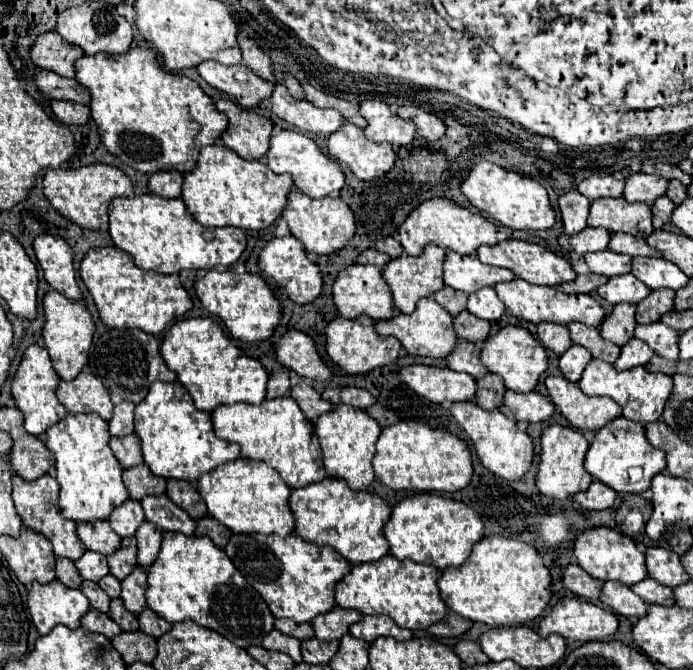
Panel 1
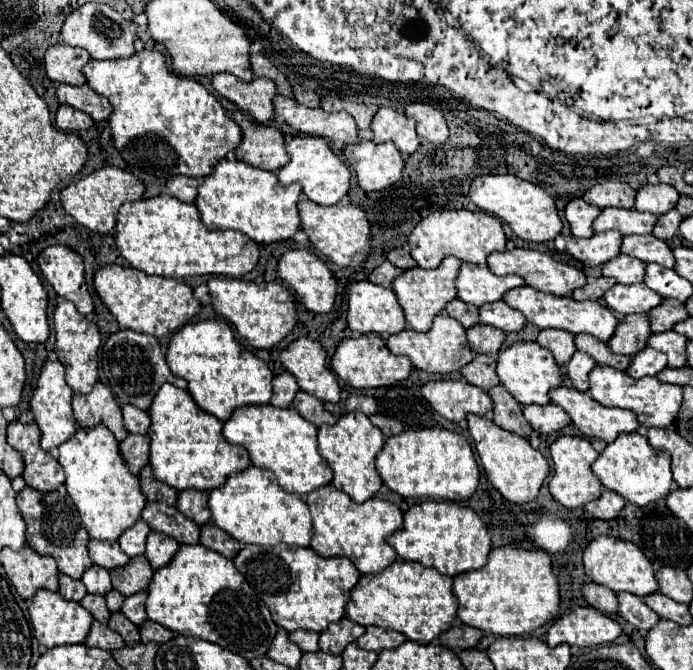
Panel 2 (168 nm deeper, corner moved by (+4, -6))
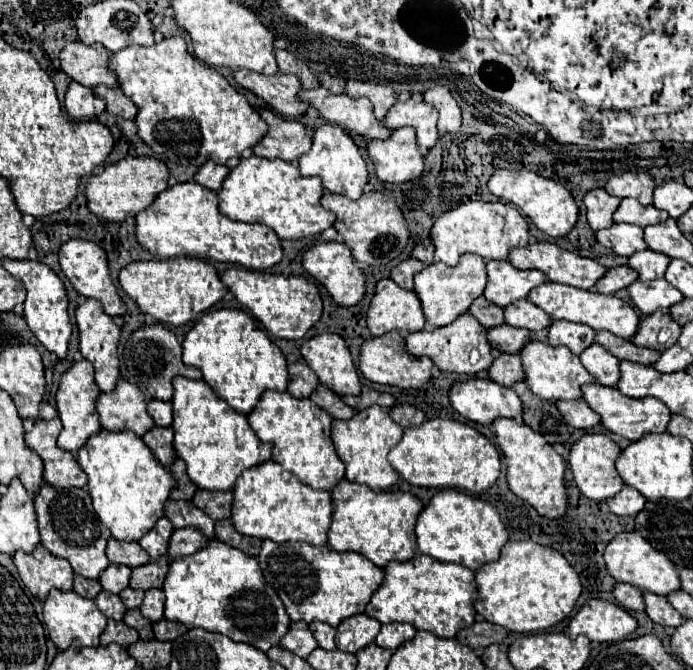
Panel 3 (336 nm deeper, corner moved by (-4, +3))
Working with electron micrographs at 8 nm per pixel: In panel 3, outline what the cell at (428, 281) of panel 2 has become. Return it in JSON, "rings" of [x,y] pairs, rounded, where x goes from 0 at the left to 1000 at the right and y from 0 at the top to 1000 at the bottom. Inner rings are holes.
{"rings":[[[668,379],[662,385],[662,394],[654,400],[642,397],[639,391],[625,391],[599,409],[599,436],[608,448],[613,478],[616,478],[616,484],[622,484],[628,490],[645,487],[662,469],[674,466],[680,451],[697,439],[700,424],[703,424],[700,394],[697,394],[697,385],[688,379]]]}

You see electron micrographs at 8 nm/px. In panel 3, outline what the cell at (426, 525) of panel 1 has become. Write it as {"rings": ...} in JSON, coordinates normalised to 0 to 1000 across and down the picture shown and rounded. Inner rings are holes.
{"rings":[[[636,731],[608,761],[599,785],[602,821],[631,836],[668,842],[680,851],[694,848],[703,839],[720,833],[720,821],[732,809],[732,791],[717,761],[700,746],[680,743],[662,731]]]}

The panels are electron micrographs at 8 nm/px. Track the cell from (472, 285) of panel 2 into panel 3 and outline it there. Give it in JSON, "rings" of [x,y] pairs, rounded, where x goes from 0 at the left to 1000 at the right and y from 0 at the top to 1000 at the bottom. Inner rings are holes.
{"rings":[[[709,388],[703,391],[703,427],[697,442],[729,460],[732,454],[760,445],[763,433],[784,424],[789,415],[778,403],[746,403],[732,388]]]}

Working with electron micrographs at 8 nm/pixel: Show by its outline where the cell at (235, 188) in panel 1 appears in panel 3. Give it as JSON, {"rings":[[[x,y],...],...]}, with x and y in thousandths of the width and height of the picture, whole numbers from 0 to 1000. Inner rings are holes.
{"rings":[[[365,230],[359,236],[348,236],[345,245],[328,260],[313,296],[319,319],[325,319],[330,328],[382,334],[397,343],[403,355],[429,358],[460,349],[481,334],[481,319],[466,313],[460,304],[463,290],[466,278],[457,263],[440,266],[431,260],[426,245],[403,236],[385,239]]]}

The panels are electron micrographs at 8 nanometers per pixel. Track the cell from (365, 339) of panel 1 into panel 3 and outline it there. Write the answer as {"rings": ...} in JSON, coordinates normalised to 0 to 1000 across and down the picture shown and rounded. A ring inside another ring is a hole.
{"rings":[[[553,499],[553,501],[538,501],[524,507],[521,522],[518,522],[518,552],[524,561],[535,570],[544,573],[561,573],[573,579],[608,579],[625,558],[622,558],[625,540],[619,534],[602,534],[587,525],[584,510],[579,510],[567,499]]]}

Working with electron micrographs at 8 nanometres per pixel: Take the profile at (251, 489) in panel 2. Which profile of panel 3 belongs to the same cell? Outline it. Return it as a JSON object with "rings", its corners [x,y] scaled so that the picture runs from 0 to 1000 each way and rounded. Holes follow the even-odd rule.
{"rings":[[[382,690],[354,701],[336,728],[333,776],[354,800],[388,803],[394,809],[446,809],[452,815],[472,812],[472,791],[478,785],[478,740],[434,722],[429,710],[411,704],[400,690]]]}

